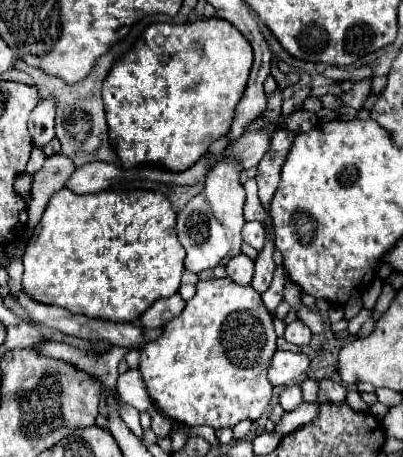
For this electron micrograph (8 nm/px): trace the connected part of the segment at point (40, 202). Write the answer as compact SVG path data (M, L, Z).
M58 153L46 159L42 169L32 177L32 203L28 205L28 231L34 231L48 205L48 199L60 191L70 175L74 173L76 165L66 155Z

